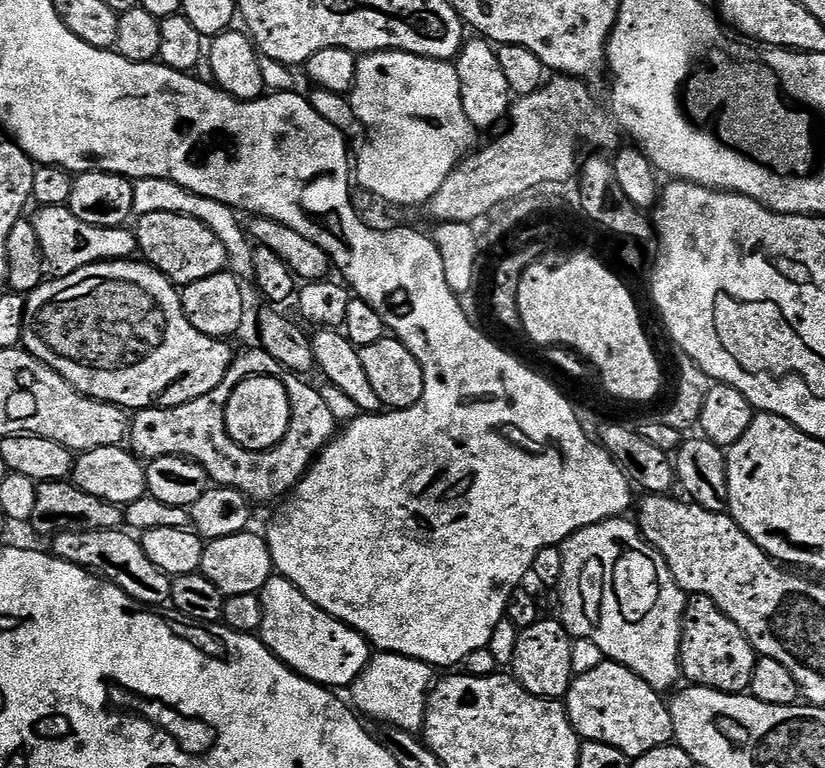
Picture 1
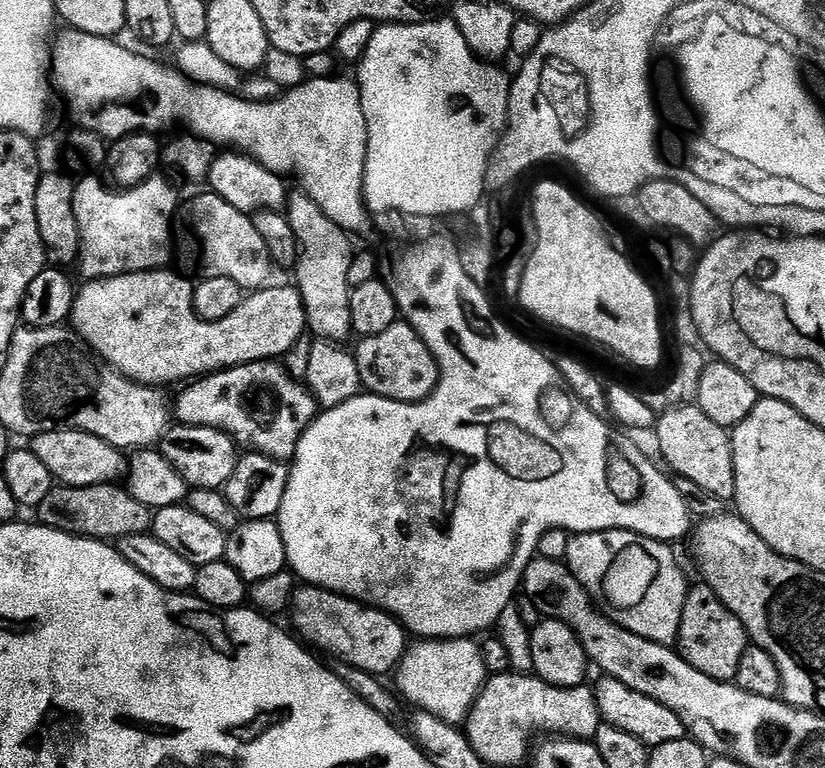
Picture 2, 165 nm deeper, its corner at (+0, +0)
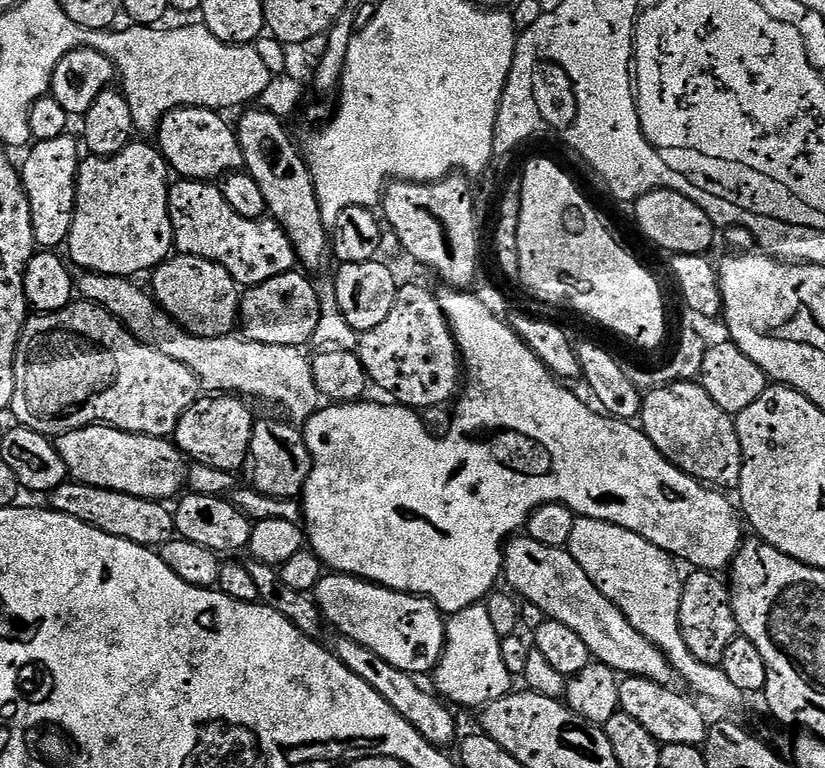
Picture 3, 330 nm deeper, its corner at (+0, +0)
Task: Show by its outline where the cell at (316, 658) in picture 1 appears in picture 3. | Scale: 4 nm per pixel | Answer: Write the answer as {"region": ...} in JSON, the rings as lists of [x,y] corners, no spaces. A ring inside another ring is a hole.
{"region":[[[339,574],[324,575],[318,582],[314,599],[321,616],[331,627],[333,624],[337,628],[340,636],[358,642],[358,646],[366,646],[366,650],[374,650],[374,654],[390,662],[390,666],[421,674],[431,673],[440,663],[440,655],[444,653],[446,616],[433,600],[395,592],[357,576]]]}

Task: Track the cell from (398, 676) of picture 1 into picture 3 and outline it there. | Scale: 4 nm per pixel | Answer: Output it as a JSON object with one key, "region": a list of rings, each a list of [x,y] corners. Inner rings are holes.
{"region":[[[481,602],[461,612],[451,613],[444,633],[444,653],[440,655],[440,663],[434,669],[434,677],[436,676],[435,691],[449,705],[461,704],[464,708],[476,708],[475,710],[483,710],[490,702],[501,700],[503,696],[509,695],[514,688],[512,685],[514,684],[514,677],[506,668],[506,661],[502,658],[501,639],[501,633],[497,632],[488,613],[487,603]]]}

